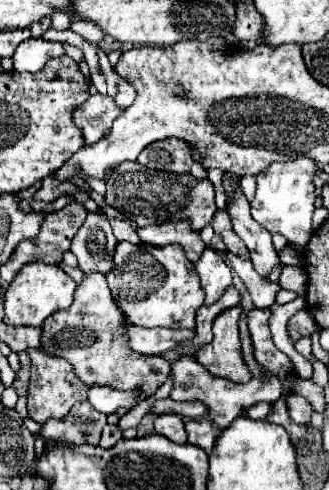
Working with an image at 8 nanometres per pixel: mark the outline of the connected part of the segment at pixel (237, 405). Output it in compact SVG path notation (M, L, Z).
M182 355L178 361L172 363L172 375L174 375L174 385L170 397L174 401L200 401L208 407L208 417L214 421L220 429L226 429L240 413L248 407L252 407L258 401L268 401L274 403L282 395L282 383L278 377L272 379L252 379L248 383L232 383L228 379L212 379L200 363L192 355Z

